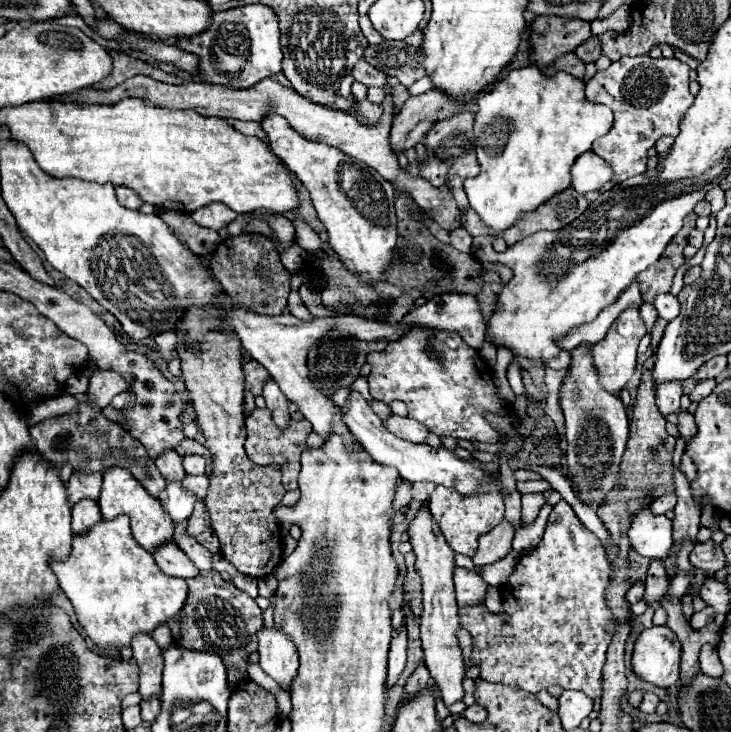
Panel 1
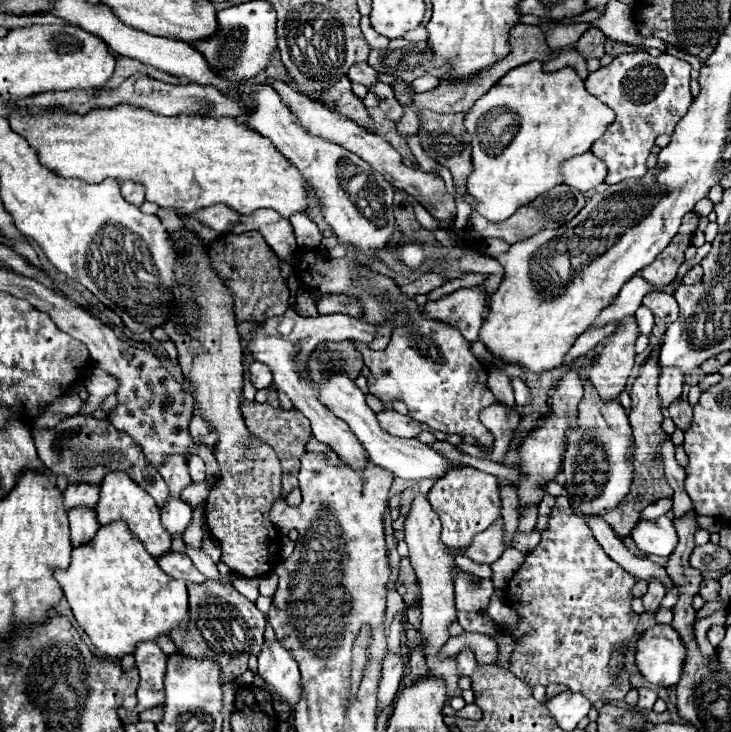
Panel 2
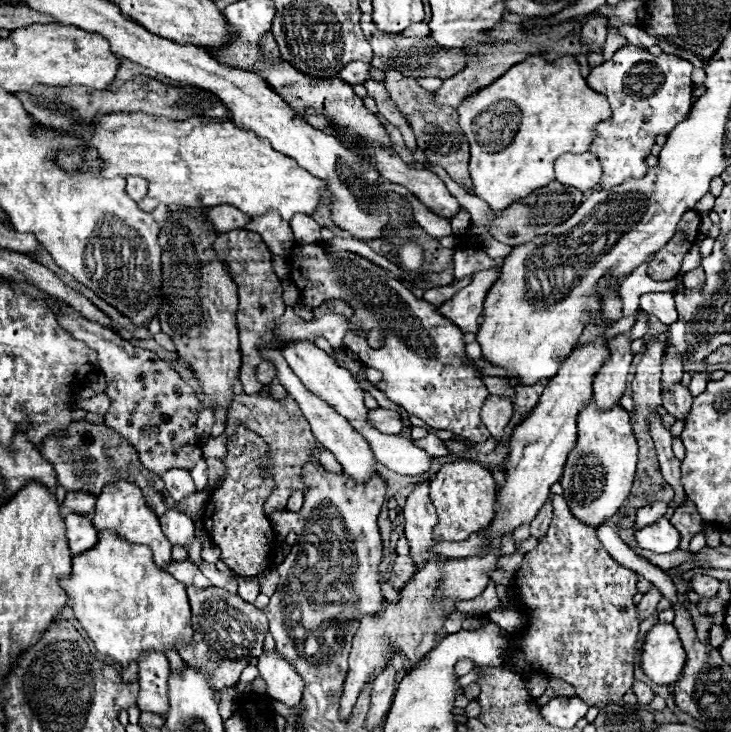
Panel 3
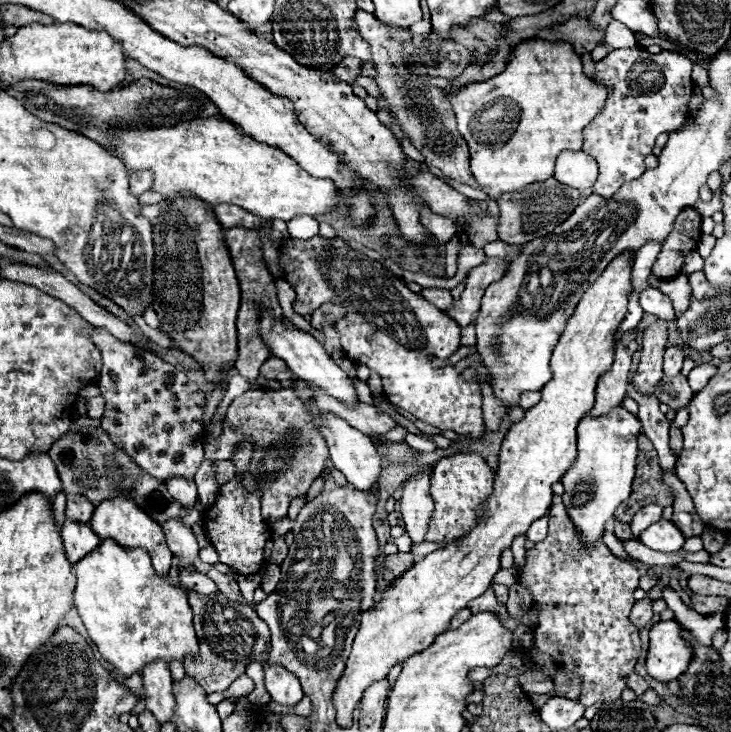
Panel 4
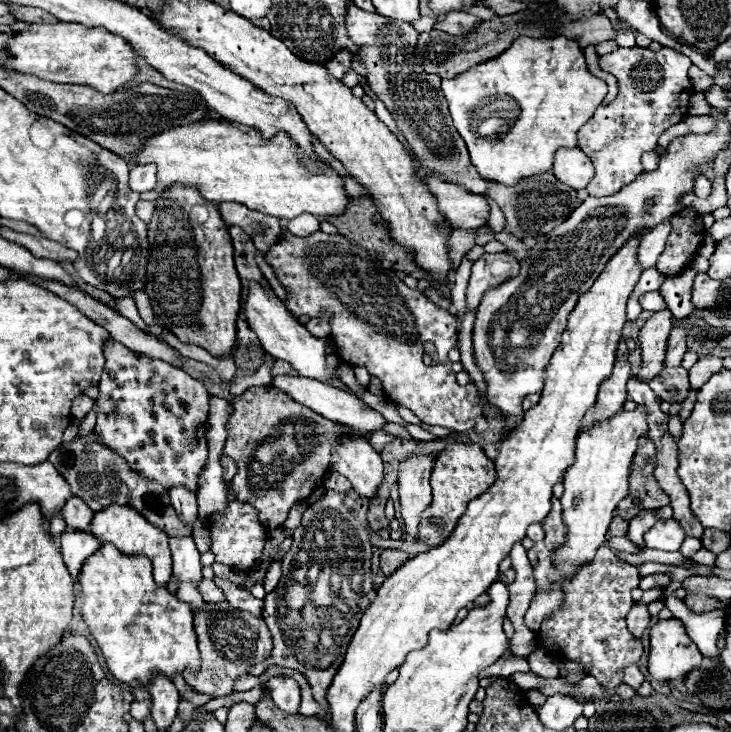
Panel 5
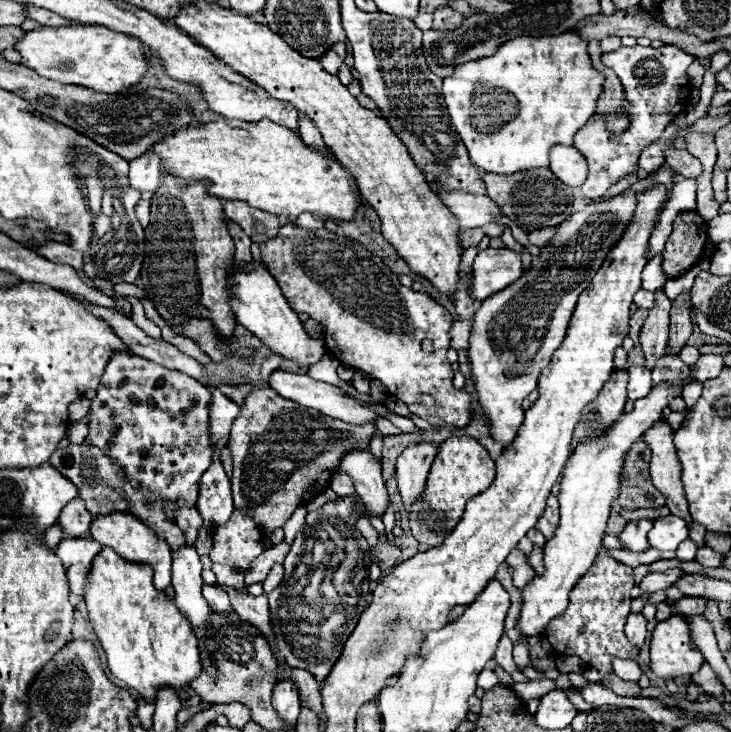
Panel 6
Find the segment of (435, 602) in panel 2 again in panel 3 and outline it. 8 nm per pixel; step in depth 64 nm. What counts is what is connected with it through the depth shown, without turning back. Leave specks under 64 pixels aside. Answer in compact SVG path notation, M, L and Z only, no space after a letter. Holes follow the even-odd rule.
M428 482L414 484L414 490L408 494L406 504L402 508L404 514L404 534L410 542L410 556L414 558L414 564L420 568L424 562L428 562L434 554L426 554L426 550L436 544L432 540L432 528L438 524L436 510L428 498Z

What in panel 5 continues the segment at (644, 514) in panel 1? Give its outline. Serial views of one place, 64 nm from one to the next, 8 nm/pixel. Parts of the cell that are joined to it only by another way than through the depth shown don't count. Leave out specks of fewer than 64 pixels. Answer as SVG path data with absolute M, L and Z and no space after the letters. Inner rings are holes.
M674 518L658 520L656 526L652 526L652 530L644 534L644 542L648 548L666 550L666 552L680 550L680 544L684 542L684 538L686 538L684 528Z

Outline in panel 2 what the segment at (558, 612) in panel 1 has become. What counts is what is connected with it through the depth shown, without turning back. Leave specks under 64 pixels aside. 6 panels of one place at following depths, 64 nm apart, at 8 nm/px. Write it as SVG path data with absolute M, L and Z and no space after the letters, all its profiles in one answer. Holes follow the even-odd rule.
M556 496L556 506L550 514L548 528L542 532L540 544L524 558L520 570L516 570L516 574L506 585L506 603L518 614L518 626L514 630L500 630L496 624L492 624L486 612L458 612L458 622L468 632L494 636L498 640L496 664L516 674L528 686L566 684L572 692L584 694L590 702L624 700L626 692L632 688L628 672L620 670L618 682L614 682L614 676L610 672L610 658L616 650L626 652L636 634L638 614L630 608L634 584L636 578L608 558L608 554L596 542L588 524L578 514L574 514L568 498Z

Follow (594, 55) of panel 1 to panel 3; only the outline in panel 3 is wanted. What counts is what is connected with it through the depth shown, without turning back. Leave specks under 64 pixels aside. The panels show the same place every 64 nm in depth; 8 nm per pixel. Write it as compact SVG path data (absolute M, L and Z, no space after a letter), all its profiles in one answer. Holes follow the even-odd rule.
M592 16L586 24L584 24L584 36L582 42L588 44L590 52L602 52L604 48L604 40L606 40L606 24L608 18L606 16Z

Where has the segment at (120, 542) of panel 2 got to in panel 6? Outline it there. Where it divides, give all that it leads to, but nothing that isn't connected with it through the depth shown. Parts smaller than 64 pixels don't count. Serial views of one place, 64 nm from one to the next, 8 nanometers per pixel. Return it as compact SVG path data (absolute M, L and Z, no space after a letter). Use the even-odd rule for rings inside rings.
M102 548L102 554L98 554L92 562L86 586L84 600L88 616L108 656L112 674L126 686L154 702L162 688L172 688L180 694L182 688L188 688L192 678L200 676L198 642L192 628L176 604L168 600L164 592L154 588L150 566L126 562L110 548Z

